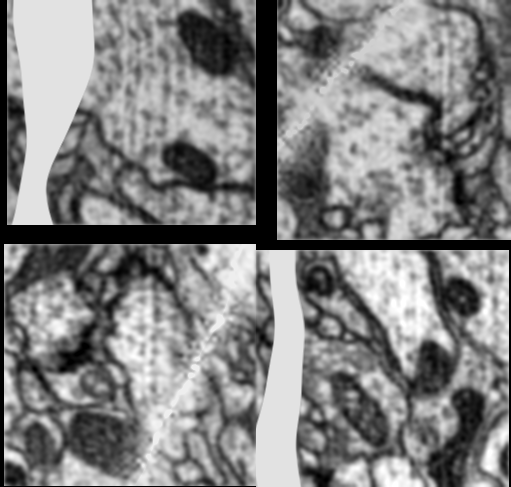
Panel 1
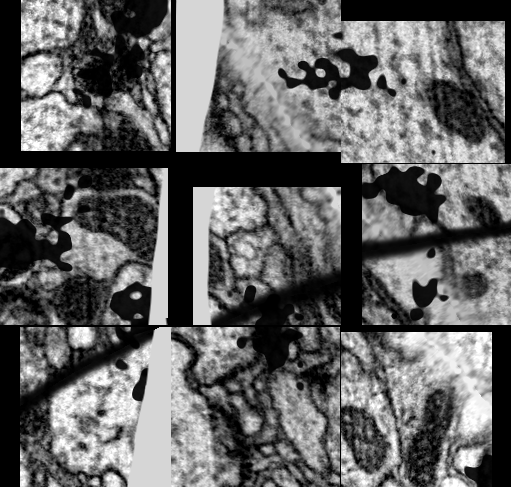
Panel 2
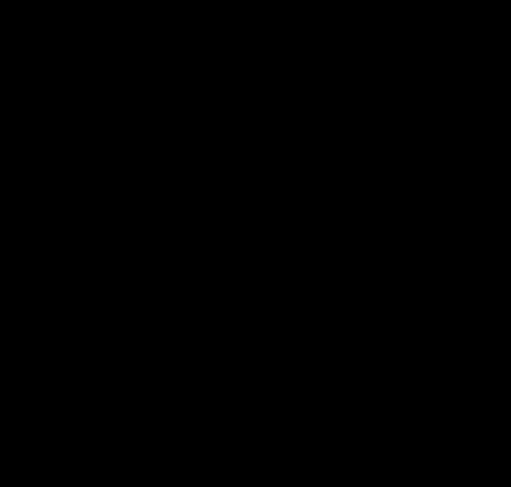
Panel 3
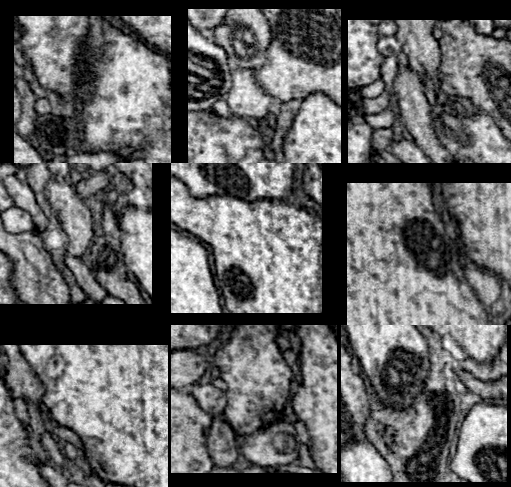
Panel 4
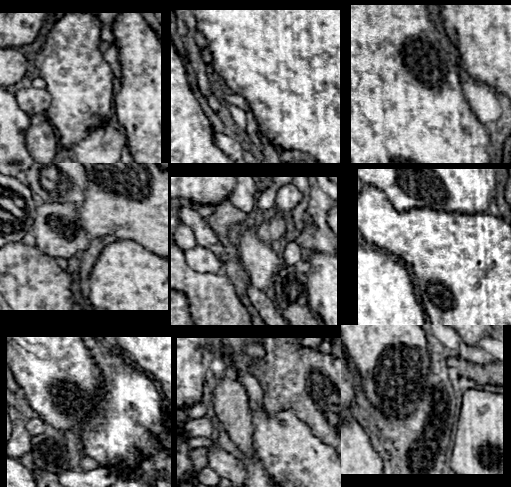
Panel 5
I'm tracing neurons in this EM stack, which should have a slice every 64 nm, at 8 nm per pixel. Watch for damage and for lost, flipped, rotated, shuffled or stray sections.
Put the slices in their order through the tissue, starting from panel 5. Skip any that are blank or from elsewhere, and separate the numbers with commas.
5, 4, 1, 2

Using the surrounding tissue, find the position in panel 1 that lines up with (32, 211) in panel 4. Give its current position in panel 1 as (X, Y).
(206, 466)

